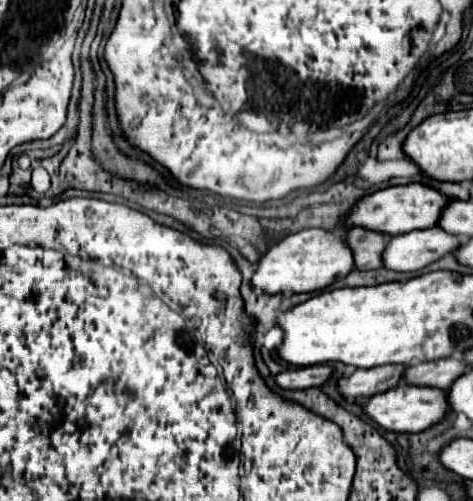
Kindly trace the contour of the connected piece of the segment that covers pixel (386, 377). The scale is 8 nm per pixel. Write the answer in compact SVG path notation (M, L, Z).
M378 366L368 370L354 370L352 376L342 378L338 382L338 390L344 396L356 396L356 398L370 398L378 392L386 392L390 388L398 386L398 380L402 380L402 372L406 372L408 366Z

